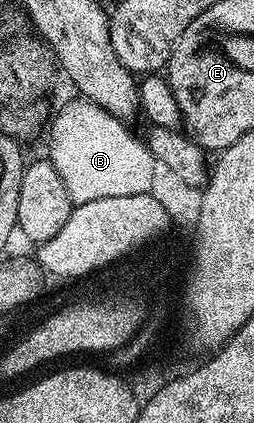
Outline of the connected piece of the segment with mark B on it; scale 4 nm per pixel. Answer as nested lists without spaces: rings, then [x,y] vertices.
[[[85,98],[70,100],[58,112],[54,125],[50,128],[50,152],[48,159],[54,163],[60,178],[64,178],[64,186],[68,186],[68,194],[75,205],[87,204],[96,198],[120,198],[128,194],[144,194],[153,189],[154,155],[146,147],[145,139],[133,136],[127,125],[108,114],[99,104]]]

